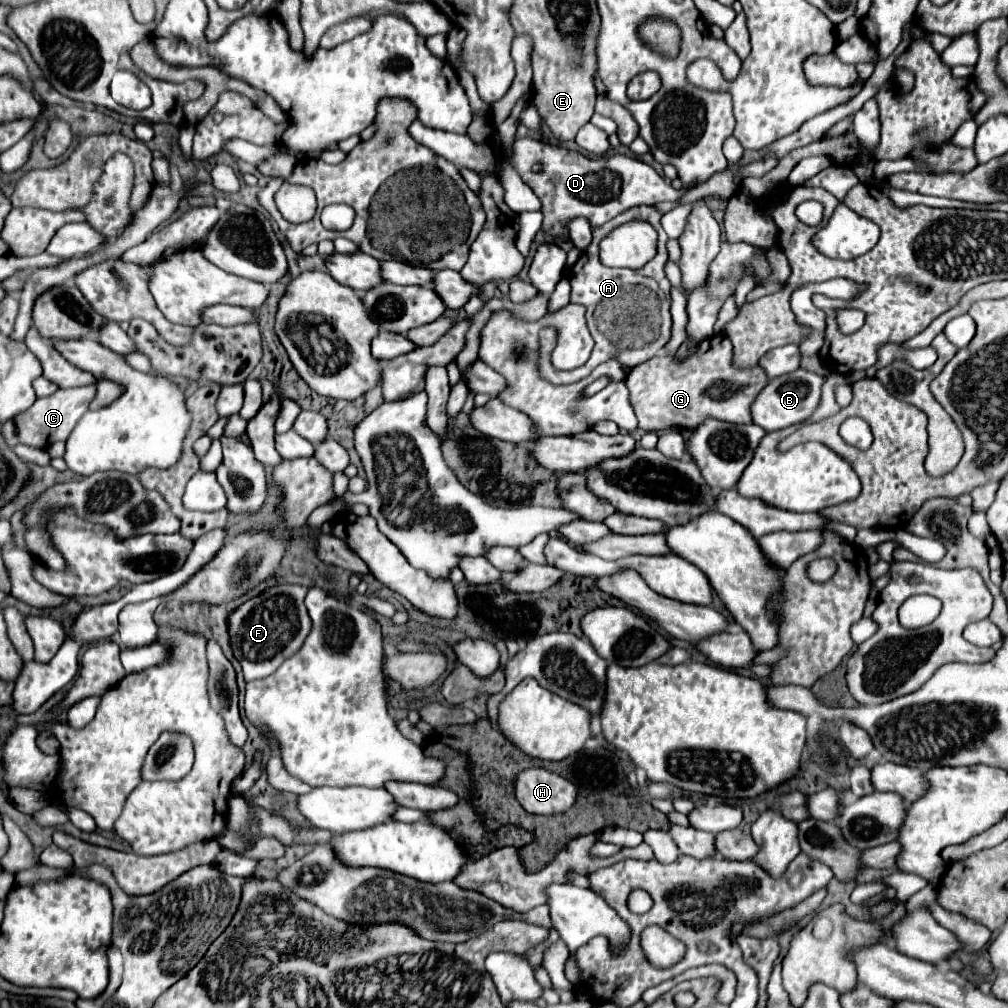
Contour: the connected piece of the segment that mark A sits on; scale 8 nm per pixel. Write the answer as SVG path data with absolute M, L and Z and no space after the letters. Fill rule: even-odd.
M642 204L642 206L634 206L634 208L618 214L616 218L612 218L606 224L594 228L592 244L582 252L580 260L572 268L572 276L570 276L572 296L570 296L570 302L586 306L586 322L588 322L592 338L596 340L596 346L594 346L594 352L591 353L588 362L584 366L568 370L568 372L556 370L550 362L550 352L554 350L556 334L550 328L544 328L540 332L538 372L546 382L556 384L556 386L578 382L578 380L586 378L598 364L606 362L608 358L616 358L624 366L632 368L632 366L638 366L640 362L646 362L646 360L654 358L658 354L658 350L666 346L666 342L670 340L672 318L670 318L670 282L664 274L664 266L668 262L668 250L666 250L668 236L660 226L660 218L662 218L660 210L656 210L654 206L644 206ZM630 218L648 218L652 222L652 226L660 234L660 252L654 256L654 260L650 264L646 264L640 270L604 268L598 260L598 252L596 252L598 242L610 230L614 230L622 222L628 222Z

